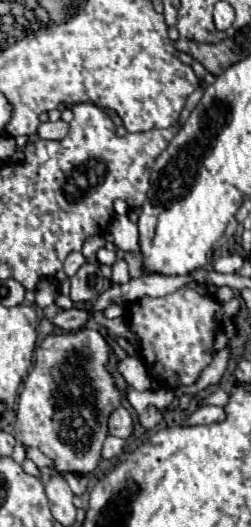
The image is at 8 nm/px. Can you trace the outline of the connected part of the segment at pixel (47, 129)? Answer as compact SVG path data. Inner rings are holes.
M63 120L45 122L39 126L39 136L45 140L61 140L67 136L67 130L69 130L69 124Z

